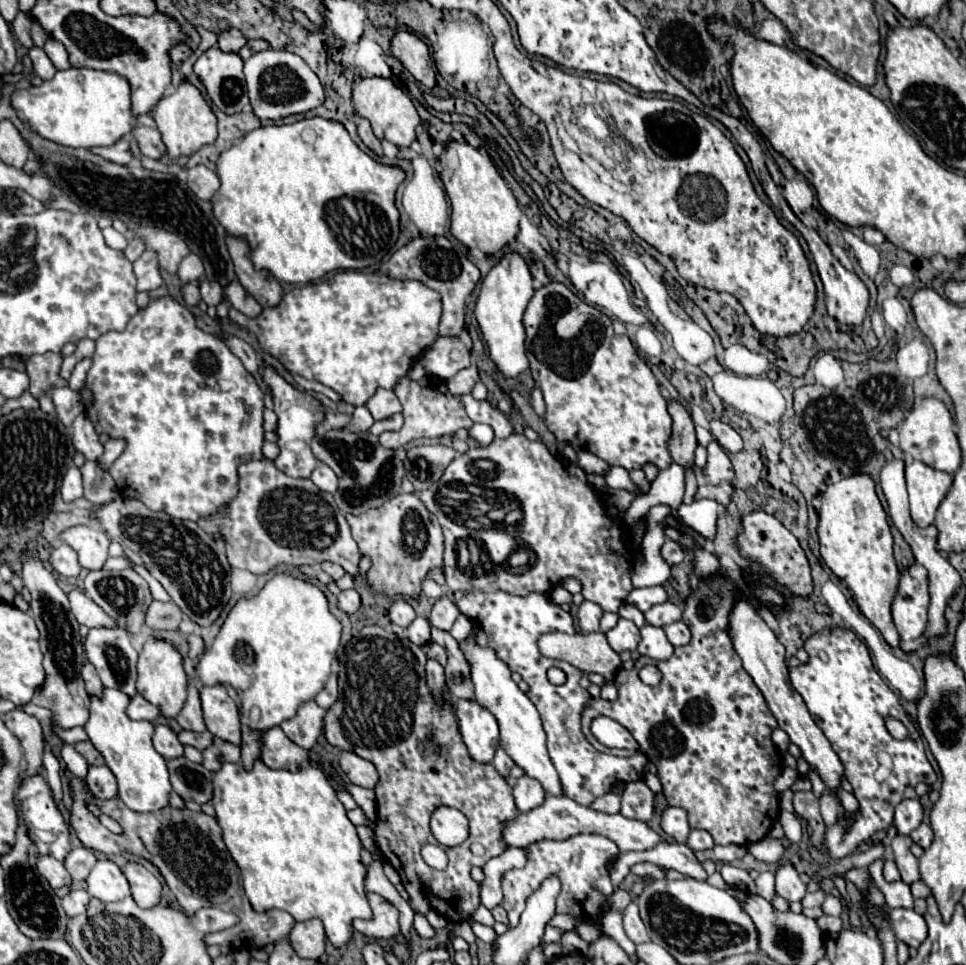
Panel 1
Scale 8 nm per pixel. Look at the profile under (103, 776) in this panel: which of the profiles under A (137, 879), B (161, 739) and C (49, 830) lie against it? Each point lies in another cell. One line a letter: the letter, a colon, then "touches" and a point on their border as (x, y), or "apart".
A: apart
B: apart
C: apart

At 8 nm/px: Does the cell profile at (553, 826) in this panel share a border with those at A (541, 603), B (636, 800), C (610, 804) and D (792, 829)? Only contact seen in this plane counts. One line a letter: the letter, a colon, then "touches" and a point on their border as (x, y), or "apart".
A: touches (575, 801)
B: touches (633, 818)
C: touches (603, 811)
D: apart

